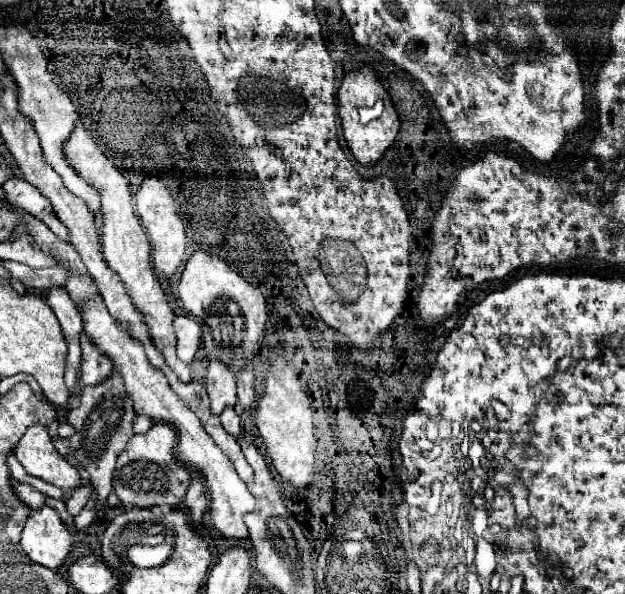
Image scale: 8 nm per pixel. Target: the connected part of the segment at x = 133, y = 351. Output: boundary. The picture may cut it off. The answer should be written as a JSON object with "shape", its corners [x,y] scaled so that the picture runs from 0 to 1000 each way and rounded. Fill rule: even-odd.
{"shape":[[[110,458],[110,471],[104,478],[104,488],[110,492],[110,498],[117,502],[117,508],[123,512],[130,535],[133,535],[133,552],[139,559],[139,566],[146,569],[146,576],[165,589],[178,606],[181,606],[181,620],[194,626],[197,640],[200,640],[200,653],[213,670],[213,684],[219,697],[232,697],[238,704],[245,704],[248,710],[270,710],[280,724],[286,724],[286,774],[296,785],[315,788],[318,798],[331,808],[331,832],[338,838],[338,875],[344,882],[344,889],[373,916],[389,916],[398,902],[395,886],[389,879],[389,869],[395,862],[405,862],[408,855],[408,838],[405,832],[395,825],[392,811],[379,801],[376,788],[370,785],[370,774],[344,751],[344,744],[338,744],[334,731],[325,724],[318,704],[309,694],[299,694],[299,687],[293,684],[293,673],[274,657],[267,636],[261,636],[261,630],[254,623],[248,623],[235,599],[232,599],[232,586],[226,582],[226,576],[216,576],[200,556],[194,556],[184,542],[184,535],[171,525],[165,502],[155,492],[152,475],[142,465],[123,465],[117,458]]]}

